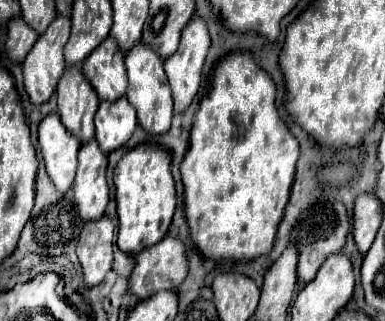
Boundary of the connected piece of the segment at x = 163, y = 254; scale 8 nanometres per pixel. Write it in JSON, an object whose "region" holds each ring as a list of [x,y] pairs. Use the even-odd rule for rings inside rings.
{"region":[[[168,235],[160,243],[148,247],[136,255],[136,267],[130,275],[128,291],[134,297],[138,297],[138,301],[144,301],[158,291],[176,291],[182,285],[182,281],[186,279],[186,273],[188,273],[188,259],[184,253],[184,245],[180,239]]]}

